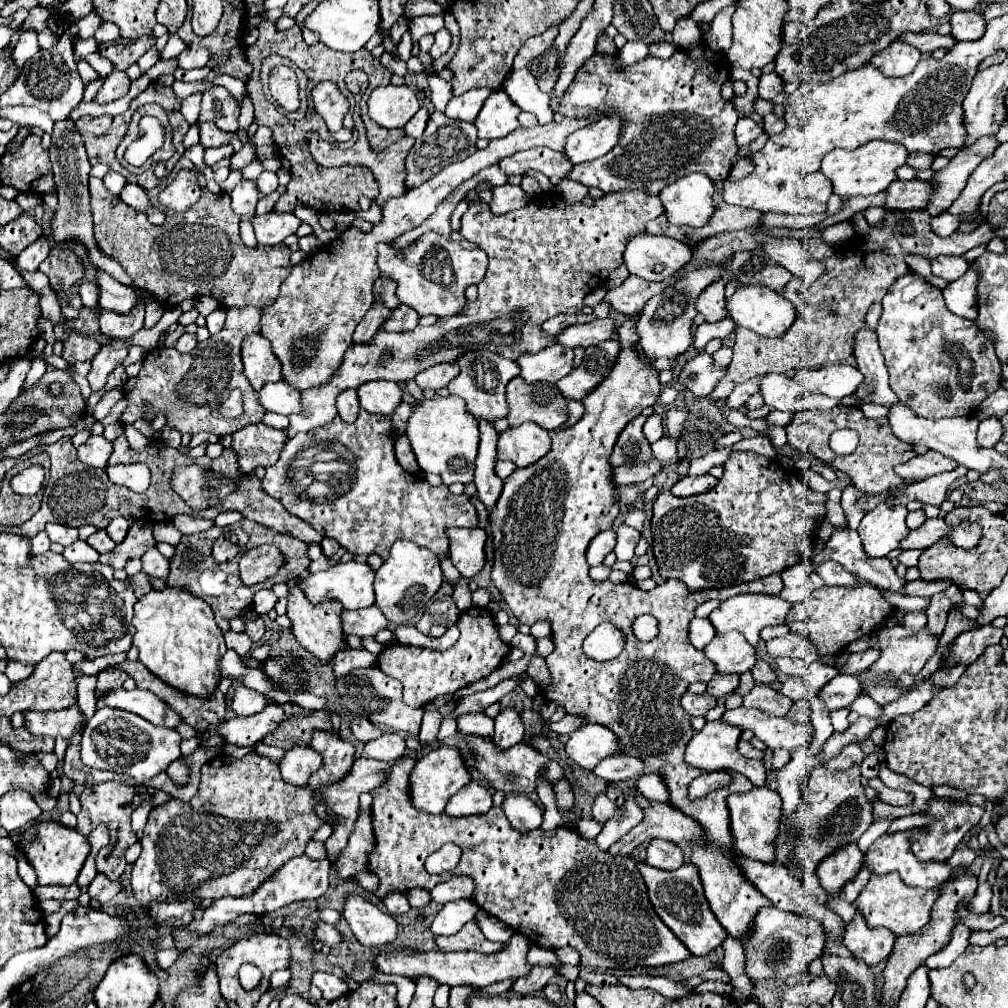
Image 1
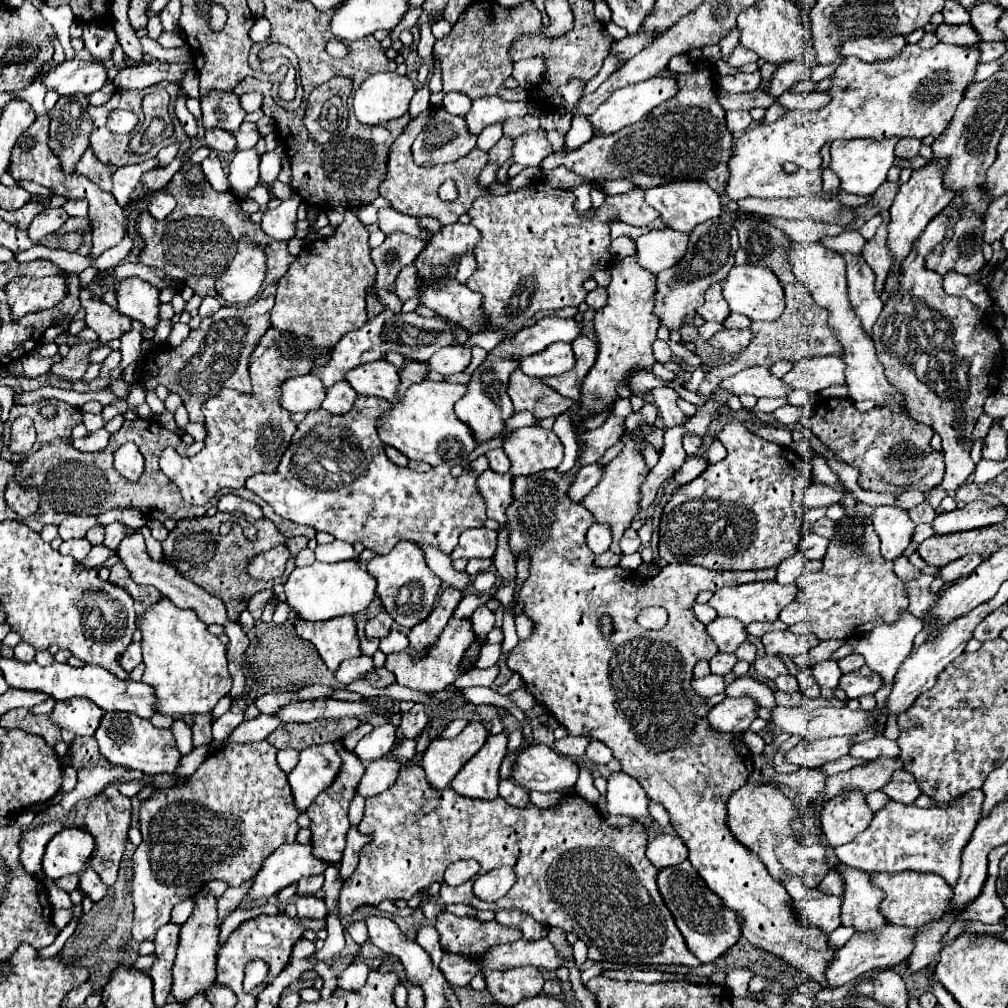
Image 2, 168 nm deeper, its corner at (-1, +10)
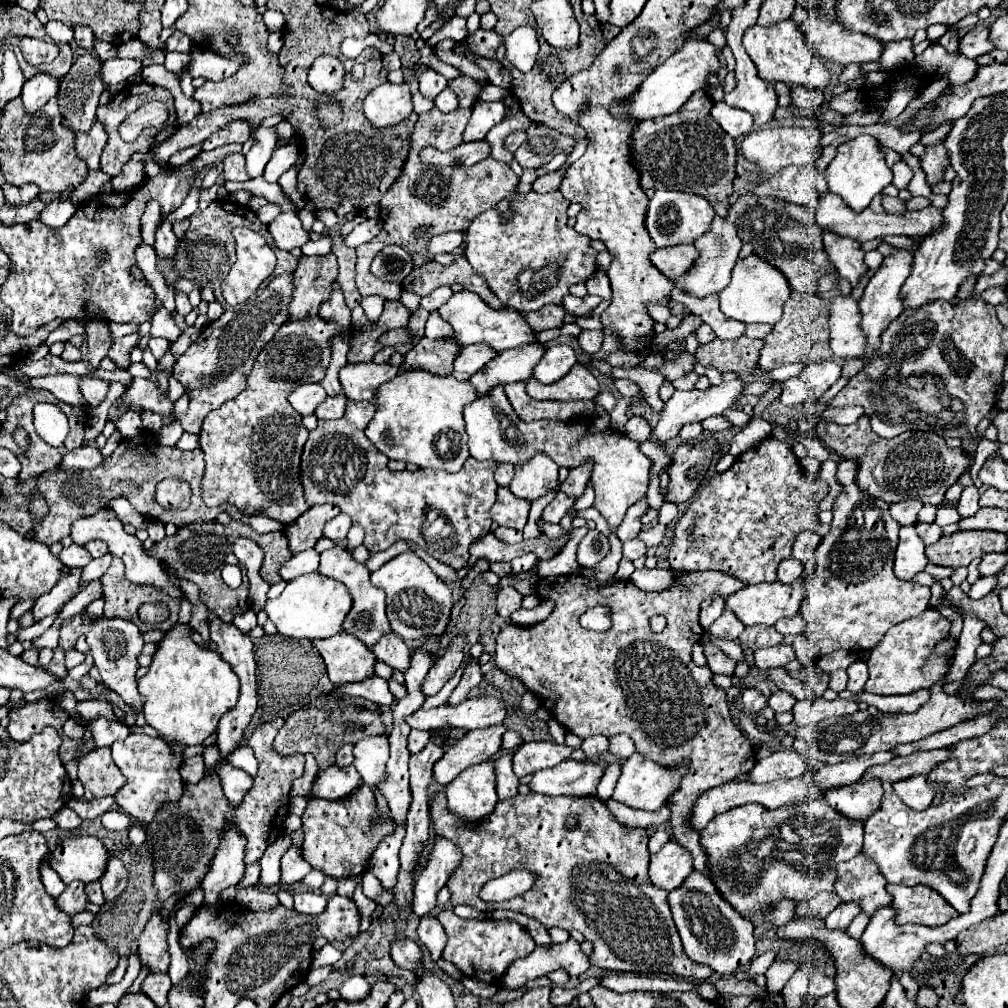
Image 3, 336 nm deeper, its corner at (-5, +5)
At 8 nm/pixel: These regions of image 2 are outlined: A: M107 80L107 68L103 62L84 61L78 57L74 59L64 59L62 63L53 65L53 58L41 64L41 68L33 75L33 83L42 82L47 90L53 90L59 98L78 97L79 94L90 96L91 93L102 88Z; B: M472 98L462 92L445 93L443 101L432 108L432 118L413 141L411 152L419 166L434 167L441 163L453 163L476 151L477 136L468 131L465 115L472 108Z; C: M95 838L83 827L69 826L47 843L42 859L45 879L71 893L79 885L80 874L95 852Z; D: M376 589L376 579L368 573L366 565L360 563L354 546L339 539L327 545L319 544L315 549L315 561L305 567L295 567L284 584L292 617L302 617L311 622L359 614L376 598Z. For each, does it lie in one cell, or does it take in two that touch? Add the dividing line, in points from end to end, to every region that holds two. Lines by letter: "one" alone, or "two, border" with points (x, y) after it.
A: one
B: two, border (441, 103), (449, 112), (460, 114), (464, 117)
C: two, border (79, 875), (77, 873), (64, 874), (50, 880)
D: two, border (358, 558), (345, 558), (335, 562), (315, 560)

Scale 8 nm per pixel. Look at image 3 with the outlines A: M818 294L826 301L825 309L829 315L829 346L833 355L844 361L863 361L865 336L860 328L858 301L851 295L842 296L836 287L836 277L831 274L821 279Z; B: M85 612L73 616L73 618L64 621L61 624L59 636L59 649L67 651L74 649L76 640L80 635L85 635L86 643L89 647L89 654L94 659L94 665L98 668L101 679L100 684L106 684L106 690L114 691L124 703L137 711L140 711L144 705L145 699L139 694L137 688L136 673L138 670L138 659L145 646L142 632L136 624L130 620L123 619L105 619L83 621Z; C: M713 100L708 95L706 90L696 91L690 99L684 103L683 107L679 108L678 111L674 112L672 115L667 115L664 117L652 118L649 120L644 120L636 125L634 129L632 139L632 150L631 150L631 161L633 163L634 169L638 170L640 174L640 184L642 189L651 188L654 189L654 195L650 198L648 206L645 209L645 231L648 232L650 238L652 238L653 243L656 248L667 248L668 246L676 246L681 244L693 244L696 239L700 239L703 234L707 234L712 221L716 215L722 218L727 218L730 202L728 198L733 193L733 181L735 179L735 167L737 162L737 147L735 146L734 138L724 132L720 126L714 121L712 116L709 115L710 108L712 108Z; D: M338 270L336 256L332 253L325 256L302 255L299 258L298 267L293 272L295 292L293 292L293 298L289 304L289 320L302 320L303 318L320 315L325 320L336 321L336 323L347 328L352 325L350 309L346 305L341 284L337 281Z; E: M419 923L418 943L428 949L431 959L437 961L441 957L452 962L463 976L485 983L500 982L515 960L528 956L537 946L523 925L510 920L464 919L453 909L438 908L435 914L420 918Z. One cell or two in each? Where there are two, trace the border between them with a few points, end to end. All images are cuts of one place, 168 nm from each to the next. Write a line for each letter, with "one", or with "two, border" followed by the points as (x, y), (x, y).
A: one
B: one
C: two, border (655, 191), (673, 189), (687, 193), (696, 193), (703, 196), (717, 214)
D: two, border (336, 279), (330, 284), (328, 296), (319, 305), (318, 314)
E: two, border (435, 913), (446, 937), (441, 950), (441, 956)

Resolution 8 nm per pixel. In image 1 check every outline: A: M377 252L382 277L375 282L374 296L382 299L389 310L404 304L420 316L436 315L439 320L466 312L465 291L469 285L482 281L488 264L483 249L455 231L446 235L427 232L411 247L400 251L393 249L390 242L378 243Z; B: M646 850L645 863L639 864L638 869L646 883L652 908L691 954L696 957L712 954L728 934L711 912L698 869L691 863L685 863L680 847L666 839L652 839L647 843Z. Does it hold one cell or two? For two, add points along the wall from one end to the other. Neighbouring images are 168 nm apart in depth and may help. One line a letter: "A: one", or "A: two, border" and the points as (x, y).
A: two, border (382, 277), (389, 277), (395, 282), (395, 295), (401, 303)
B: two, border (644, 863), (663, 870), (673, 870), (684, 864)

